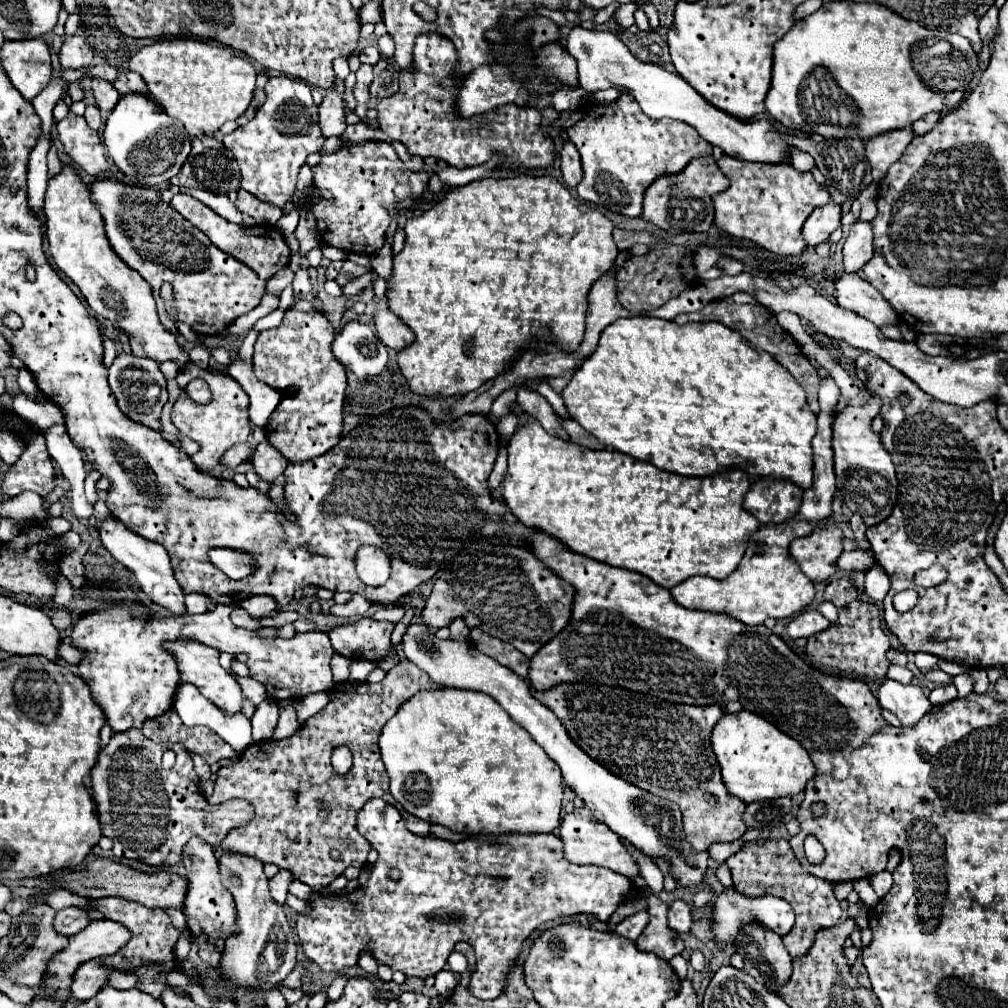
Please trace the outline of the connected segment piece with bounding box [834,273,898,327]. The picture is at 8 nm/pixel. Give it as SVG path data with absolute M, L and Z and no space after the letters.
M848 273L836 279L836 303L848 311L854 311L876 327L884 325L898 325L898 313L892 305L870 285L868 281L860 279L856 273Z

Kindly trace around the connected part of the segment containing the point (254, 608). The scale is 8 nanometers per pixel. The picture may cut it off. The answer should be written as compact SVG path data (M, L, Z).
M250 597L244 601L244 609L252 615L252 617L266 617L272 611L276 611L276 603L272 597Z

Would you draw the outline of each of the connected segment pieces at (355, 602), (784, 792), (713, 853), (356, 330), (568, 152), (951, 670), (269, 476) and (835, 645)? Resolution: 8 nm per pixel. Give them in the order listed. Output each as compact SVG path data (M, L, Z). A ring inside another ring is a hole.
M354 595L348 603L344 603L344 605L334 605L334 607L330 609L330 613L340 615L340 617L362 617L362 615L370 609L370 605L372 605L372 603L370 603L366 597Z
M746 709L736 715L726 713L714 725L712 751L716 753L716 759L720 763L720 773L726 789L744 803L792 797L804 791L806 781L816 773L808 751L798 741Z
M738 839L738 841L732 841L732 843L716 843L716 845L710 845L708 853L710 857L716 861L716 863L724 863L730 855L734 855L746 841L744 839Z
M350 321L334 341L336 359L356 377L376 377L388 365L388 351L370 325Z
M564 141L564 147L560 151L560 169L566 185L574 189L582 179L582 165L580 165L580 153L572 141Z
M938 661L938 667L942 669L942 671L946 671L948 675L952 675L952 677L956 677L956 675L960 675L960 673L968 673L968 667L966 665L962 665L962 663L954 663L954 661Z
M264 439L254 449L252 465L254 465L254 471L258 473L260 479L274 481L278 475L284 473L284 469L288 467L288 461L286 461L286 457L282 457L282 453L278 453L278 449L274 449L270 445L268 439Z
M848 577L834 579L826 585L824 599L836 605L838 621L808 639L806 659L816 669L824 669L844 677L862 677L864 681L882 681L886 679L886 671L890 667L890 661L886 659L886 651L890 649L890 637L882 629L880 609L874 603L862 601L860 595L860 589Z

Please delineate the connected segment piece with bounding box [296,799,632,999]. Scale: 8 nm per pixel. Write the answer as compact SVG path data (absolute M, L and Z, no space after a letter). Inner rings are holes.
M370 799L358 813L358 831L370 841L378 851L378 861L372 867L370 879L366 885L358 887L346 895L312 895L312 913L298 915L296 931L300 945L308 959L320 965L326 971L342 971L358 963L360 951L372 941L372 953L378 961L388 963L394 971L404 971L414 977L436 975L452 953L458 941L466 941L476 951L476 971L472 973L470 991L478 999L494 999L504 989L504 979L512 963L522 951L522 941L540 927L544 921L574 915L590 913L602 921L614 913L616 905L630 893L632 885L628 877L614 873L596 865L572 865L562 853L562 841L554 833L506 833L502 837L470 837L466 841L446 841L432 835L416 835L406 829L406 821L400 811L386 803L384 799ZM398 869L400 879L390 879L388 871ZM542 873L546 877L542 887L532 885L532 877ZM496 877L506 877L506 883L496 883Z

